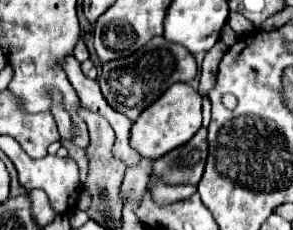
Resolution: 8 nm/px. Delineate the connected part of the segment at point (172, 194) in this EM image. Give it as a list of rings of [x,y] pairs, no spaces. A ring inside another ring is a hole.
[[[156,182],[150,186],[150,192],[154,194],[158,204],[170,204],[192,196],[196,192],[196,186],[168,186],[164,182]]]

